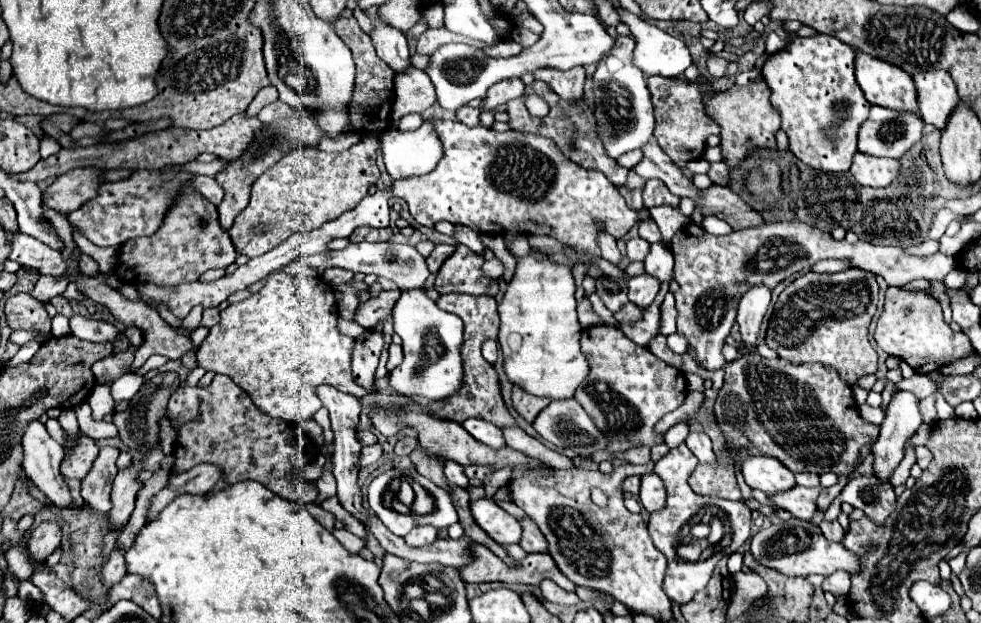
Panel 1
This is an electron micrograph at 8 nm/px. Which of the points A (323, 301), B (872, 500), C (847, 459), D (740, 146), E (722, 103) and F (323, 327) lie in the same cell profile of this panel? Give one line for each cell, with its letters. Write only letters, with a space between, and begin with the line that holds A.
A F
B
C
D E

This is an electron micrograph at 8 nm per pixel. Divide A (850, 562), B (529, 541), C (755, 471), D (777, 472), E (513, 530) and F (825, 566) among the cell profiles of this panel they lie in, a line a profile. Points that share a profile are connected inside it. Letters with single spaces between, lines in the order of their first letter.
A F
B
C D
E

